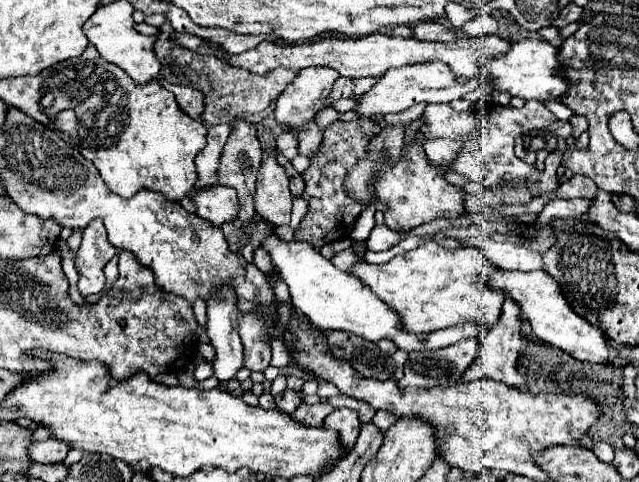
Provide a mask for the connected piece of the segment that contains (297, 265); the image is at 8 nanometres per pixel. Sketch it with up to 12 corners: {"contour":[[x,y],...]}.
{"contour":[[261,241],[293,307],[319,329],[403,351],[481,337],[461,323],[405,333],[397,315],[307,241]]}

